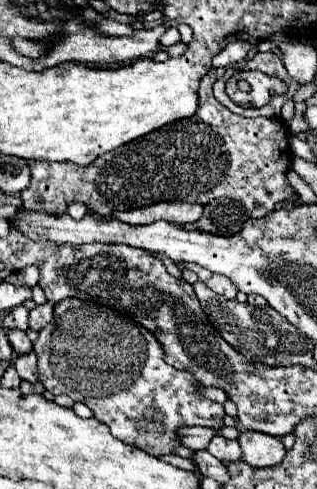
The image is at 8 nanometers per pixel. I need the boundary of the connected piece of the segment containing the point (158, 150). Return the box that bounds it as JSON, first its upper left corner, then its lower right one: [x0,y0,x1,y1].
[20,68,294,218]

